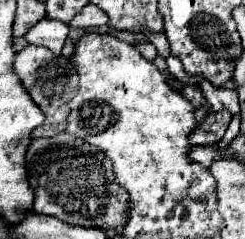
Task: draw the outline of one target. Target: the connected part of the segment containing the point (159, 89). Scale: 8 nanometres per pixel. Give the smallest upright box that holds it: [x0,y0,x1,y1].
[66,33,198,215]

